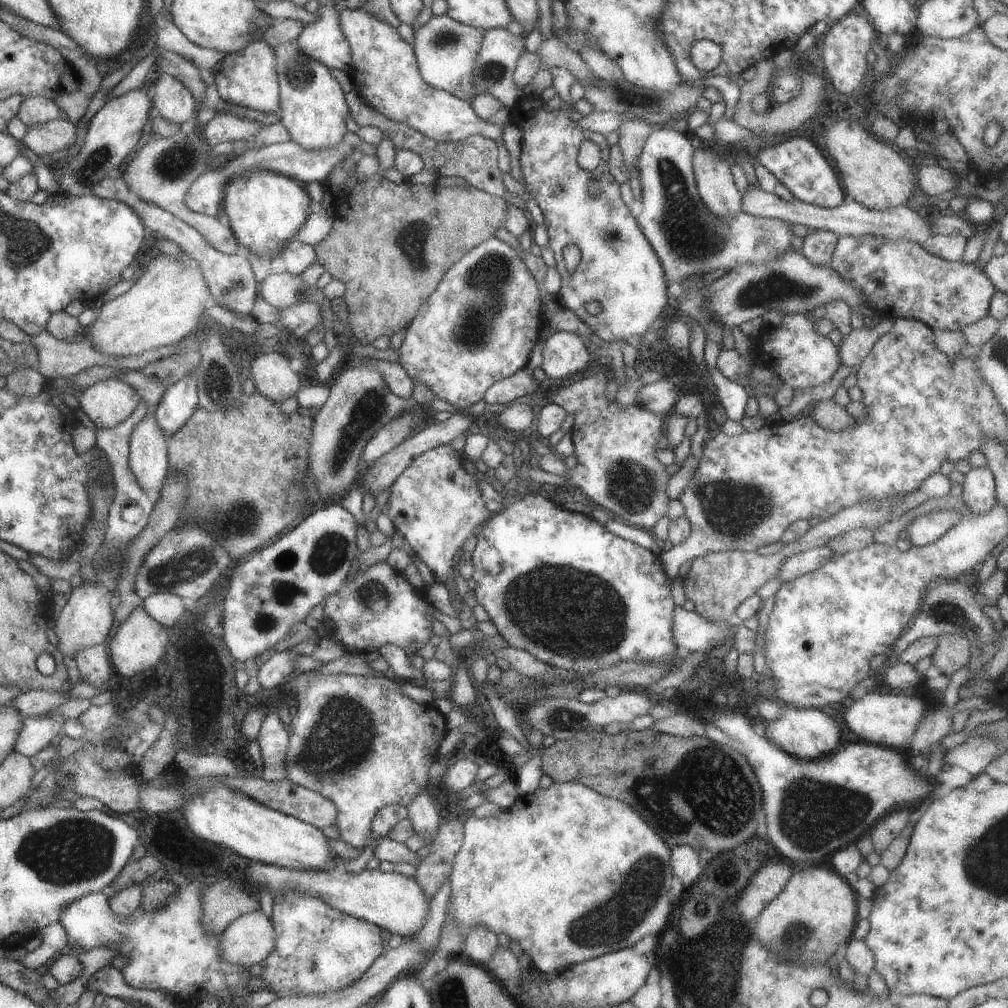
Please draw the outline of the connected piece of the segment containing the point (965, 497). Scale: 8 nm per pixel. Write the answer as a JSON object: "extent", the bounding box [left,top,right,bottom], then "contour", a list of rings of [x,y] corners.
{"extent":[958,466,996,513],"contour":[[[971,466],[965,474],[958,476],[961,485],[960,498],[973,513],[981,513],[996,502],[994,477],[985,466]]]}

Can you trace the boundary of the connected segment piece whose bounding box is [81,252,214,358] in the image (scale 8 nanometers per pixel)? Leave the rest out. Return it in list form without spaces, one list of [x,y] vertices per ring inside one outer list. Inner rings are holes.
[[[182,252],[180,260],[172,260],[167,256],[158,254],[147,266],[141,269],[141,273],[133,278],[133,286],[123,292],[121,296],[103,302],[99,306],[99,312],[95,320],[83,328],[81,337],[95,351],[110,356],[111,358],[125,358],[127,356],[141,355],[158,347],[174,344],[183,338],[196,333],[197,318],[202,313],[209,313],[213,307],[213,296],[208,292],[201,272],[192,259]]]

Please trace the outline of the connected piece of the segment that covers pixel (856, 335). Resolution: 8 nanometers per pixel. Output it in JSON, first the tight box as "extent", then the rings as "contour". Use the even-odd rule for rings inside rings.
{"extent":[838,319,893,368],"contour":[[[881,319],[873,327],[852,329],[847,336],[842,336],[838,346],[838,356],[841,365],[857,368],[863,358],[871,351],[873,344],[887,330],[891,329],[893,321]]]}

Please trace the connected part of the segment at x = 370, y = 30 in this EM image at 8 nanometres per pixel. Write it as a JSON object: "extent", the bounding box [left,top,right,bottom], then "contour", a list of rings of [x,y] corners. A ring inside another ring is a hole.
{"extent":[338,8,504,142],"contour":[[[360,8],[341,11],[338,22],[349,44],[349,66],[355,70],[355,91],[369,109],[374,109],[388,120],[405,124],[433,141],[457,141],[474,133],[493,142],[502,138],[504,130],[500,125],[477,119],[467,101],[422,82],[412,46],[401,40],[391,26],[377,21]]]}

